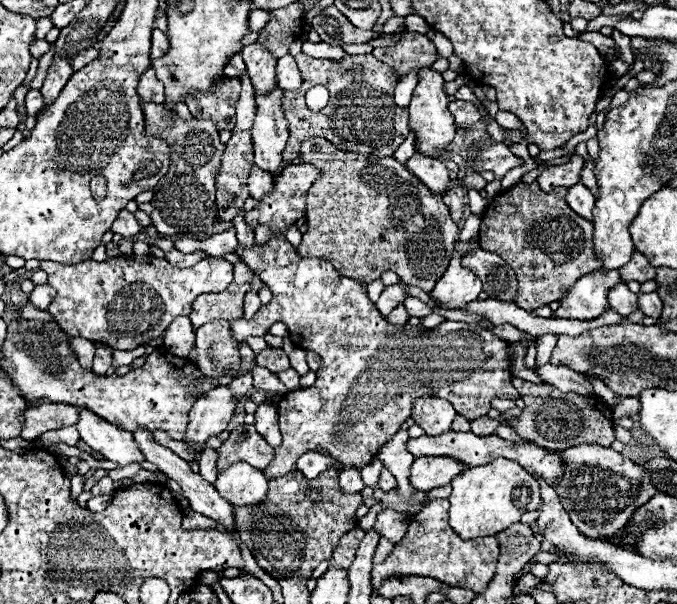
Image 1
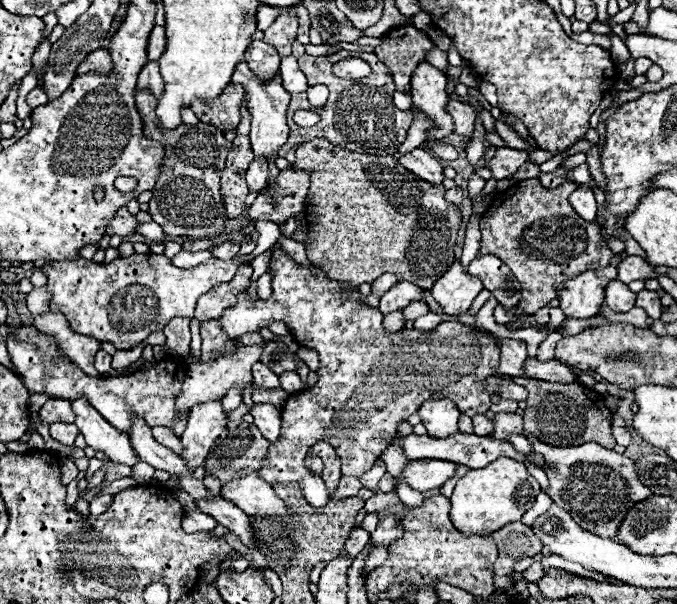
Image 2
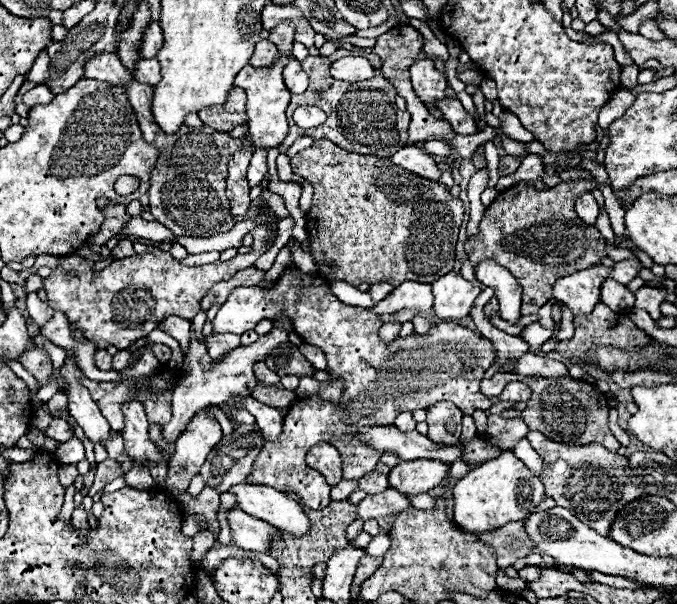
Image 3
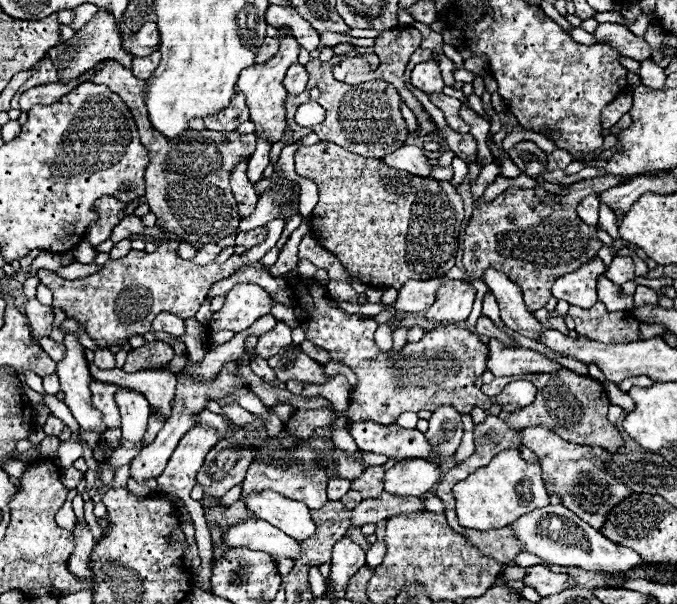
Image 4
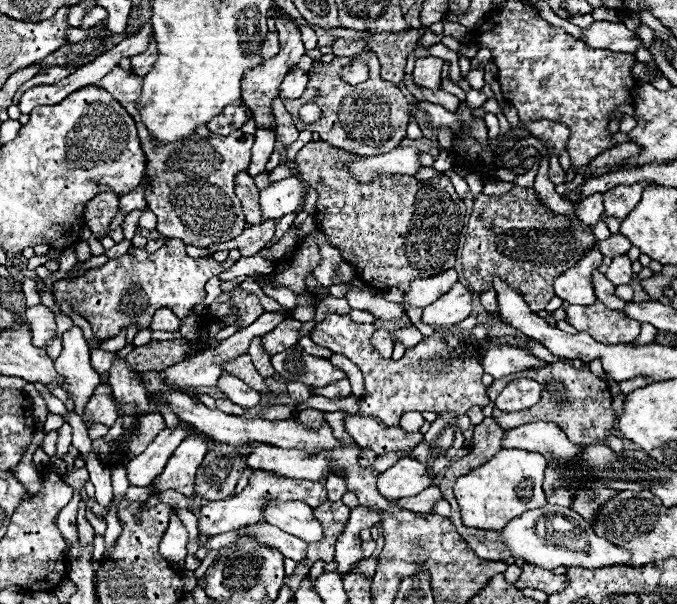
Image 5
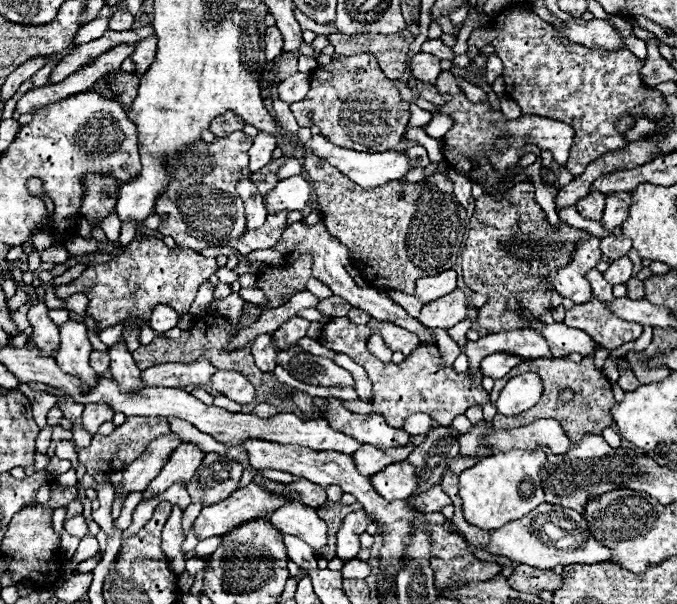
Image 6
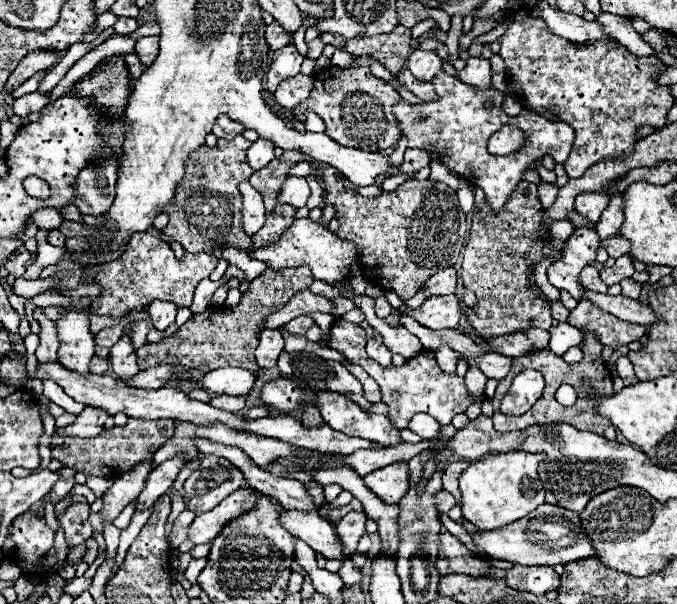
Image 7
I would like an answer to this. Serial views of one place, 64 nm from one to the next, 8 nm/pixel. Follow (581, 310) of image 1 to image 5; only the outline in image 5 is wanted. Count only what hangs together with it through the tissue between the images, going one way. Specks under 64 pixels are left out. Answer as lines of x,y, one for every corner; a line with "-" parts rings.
594,248
590,250
576,266
572,266
568,272
560,274
554,280
554,292
558,298
570,302
588,306
596,302
594,286
592,286
592,274
600,268
602,254

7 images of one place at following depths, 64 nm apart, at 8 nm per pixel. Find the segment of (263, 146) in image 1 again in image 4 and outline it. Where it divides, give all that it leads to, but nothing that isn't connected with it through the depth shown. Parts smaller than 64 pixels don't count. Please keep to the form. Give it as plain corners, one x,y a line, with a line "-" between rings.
288,36
280,42
280,50
274,58
270,58
264,64
256,64
252,68
244,68
238,76
238,88
246,94
246,104
250,108
250,120
256,124
256,136
268,140
270,144
276,144
286,130
286,118
284,118
284,104
288,98
286,88
282,86
284,72
290,64
298,62
298,42

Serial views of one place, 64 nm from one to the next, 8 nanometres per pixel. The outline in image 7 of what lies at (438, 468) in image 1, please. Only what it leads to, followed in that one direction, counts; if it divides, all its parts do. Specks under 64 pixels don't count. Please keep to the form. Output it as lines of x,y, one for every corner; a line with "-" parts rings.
396,462
396,464
390,464
386,468
380,468
376,472
370,472
368,476
364,476
364,482
386,504
396,504
404,498
404,494
410,488
408,478
410,478
408,464

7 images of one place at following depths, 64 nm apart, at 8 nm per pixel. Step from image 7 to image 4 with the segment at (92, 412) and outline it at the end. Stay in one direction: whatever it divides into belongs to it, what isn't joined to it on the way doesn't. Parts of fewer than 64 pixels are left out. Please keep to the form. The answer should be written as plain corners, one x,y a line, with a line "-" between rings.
92,382
92,404
102,412
102,420
108,424
108,428
120,428
120,412
114,396
118,394
116,384
106,382

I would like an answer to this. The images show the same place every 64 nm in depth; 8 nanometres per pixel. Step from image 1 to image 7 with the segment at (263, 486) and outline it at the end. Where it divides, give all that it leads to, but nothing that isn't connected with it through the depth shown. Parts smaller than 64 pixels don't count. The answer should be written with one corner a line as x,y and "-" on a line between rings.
284,510
280,514
280,526
286,528
292,536
304,540
318,554
324,554
328,560
348,558
342,554
342,544
336,530
324,518
320,518
318,512

